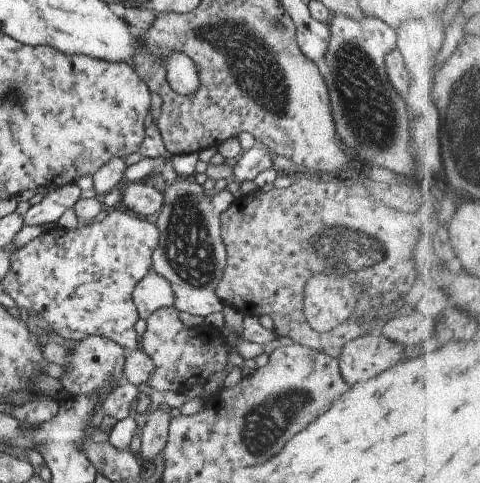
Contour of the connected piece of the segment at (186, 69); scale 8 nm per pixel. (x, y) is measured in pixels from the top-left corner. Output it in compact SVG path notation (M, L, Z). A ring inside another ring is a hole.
M170 53L164 61L164 73L170 89L178 95L190 97L198 89L198 71L188 55Z

